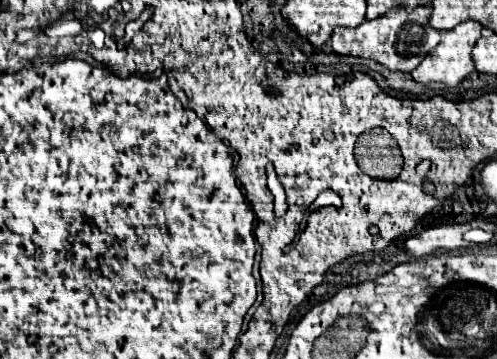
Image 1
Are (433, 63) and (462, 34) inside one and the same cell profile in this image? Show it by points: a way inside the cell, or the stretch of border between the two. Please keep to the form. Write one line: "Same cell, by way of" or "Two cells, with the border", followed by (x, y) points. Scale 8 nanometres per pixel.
Same cell, by way of (450, 51)

